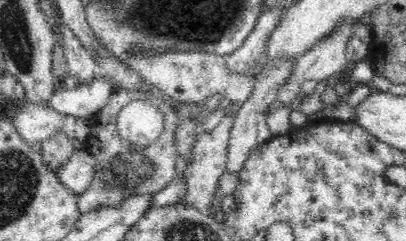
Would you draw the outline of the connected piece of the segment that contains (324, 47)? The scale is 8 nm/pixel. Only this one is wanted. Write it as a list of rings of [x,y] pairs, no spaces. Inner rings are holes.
[[[344,20],[334,32],[330,32],[330,36],[326,36],[324,40],[316,42],[310,50],[306,50],[304,54],[300,55],[289,74],[289,77],[279,86],[278,94],[274,99],[271,106],[282,106],[282,104],[288,104],[298,98],[300,94],[300,88],[305,80],[316,80],[322,81],[327,79],[332,74],[338,74],[343,70],[343,67],[347,64],[346,62],[346,44],[354,37],[353,28],[355,22],[353,20]]]

